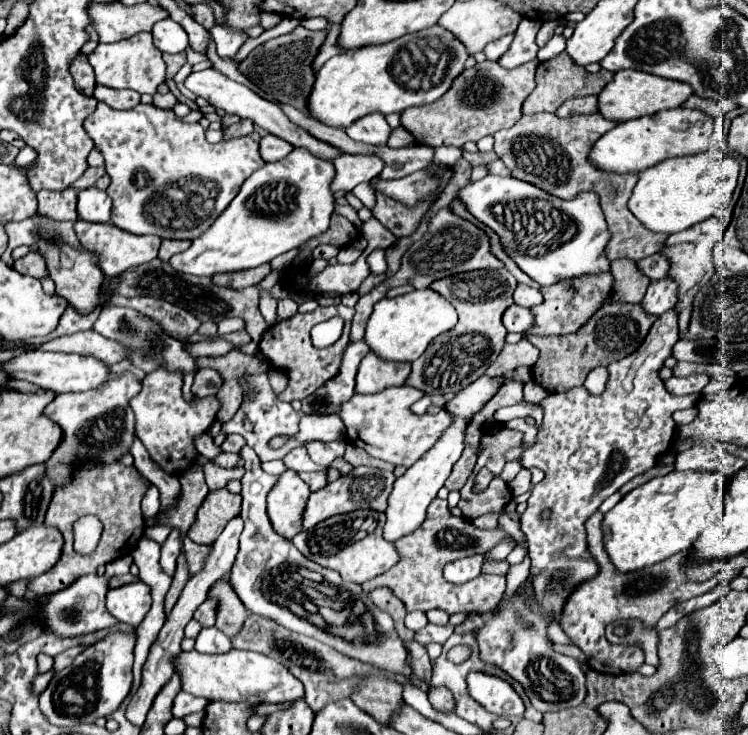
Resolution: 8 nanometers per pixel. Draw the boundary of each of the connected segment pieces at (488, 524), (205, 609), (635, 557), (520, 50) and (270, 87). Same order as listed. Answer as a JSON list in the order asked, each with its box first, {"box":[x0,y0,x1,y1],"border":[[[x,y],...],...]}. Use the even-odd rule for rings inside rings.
[{"box":[472,509,508,529],"border":[[[502,509],[500,513],[488,513],[488,515],[482,515],[482,517],[474,519],[472,523],[474,523],[476,527],[480,527],[480,529],[494,529],[494,527],[498,525],[498,517],[500,517],[502,513],[508,513],[508,511]]]},{"box":[194,599,218,627],"border":[[[206,599],[194,613],[194,619],[200,621],[204,627],[212,627],[216,623],[216,611],[218,611],[218,601],[216,599]]]},{"box":[602,471,726,569],"border":[[[672,471],[630,491],[608,511],[608,515],[604,515],[602,523],[604,535],[606,525],[610,527],[610,543],[606,543],[606,551],[616,569],[642,569],[688,549],[704,531],[709,513],[722,517],[724,502],[718,487],[725,486],[726,482],[725,476],[714,471]]]},{"box":[498,19,540,69],"border":[[[522,19],[516,33],[514,33],[514,41],[510,43],[508,51],[498,59],[498,63],[504,69],[514,69],[522,63],[528,63],[528,61],[536,59],[538,45],[536,45],[534,37],[536,37],[538,29],[540,29],[540,21]]]},{"box":[238,27,328,117],"border":[[[296,27],[292,33],[270,39],[262,45],[258,45],[246,59],[242,59],[238,63],[238,71],[242,75],[246,75],[254,85],[258,85],[268,97],[292,105],[298,111],[302,111],[304,115],[310,117],[308,111],[308,97],[314,85],[314,57],[318,55],[320,45],[324,43],[328,35],[328,29],[324,31],[308,31],[304,27]]]}]

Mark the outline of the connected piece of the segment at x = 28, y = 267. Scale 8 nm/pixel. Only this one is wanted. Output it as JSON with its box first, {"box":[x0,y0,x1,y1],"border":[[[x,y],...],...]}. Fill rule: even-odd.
{"box":[14,251,48,279],"border":[[[30,251],[26,257],[18,259],[14,263],[14,269],[18,273],[24,273],[24,275],[30,275],[30,277],[36,277],[36,279],[44,279],[48,277],[48,269],[46,269],[46,261],[42,257],[40,251]]]}

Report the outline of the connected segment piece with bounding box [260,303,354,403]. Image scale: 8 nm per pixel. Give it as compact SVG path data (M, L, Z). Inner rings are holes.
M342 303L340 305L332 305L332 307L318 307L316 311L312 313L296 313L294 317L274 325L268 329L268 333L264 333L262 341L260 341L260 351L264 353L264 357L268 359L270 365L276 365L276 369L284 371L290 381L288 381L288 387L286 391L280 395L282 401L296 401L296 399L304 399L308 395L312 395L318 387L324 385L324 381L330 381L332 377L338 375L340 371L340 365L342 365L342 355L344 355L344 349L348 347L350 343L350 323L352 323L352 317L354 317L354 309L352 307L344 307ZM330 317L342 317L344 319L344 333L342 337L328 349L316 349L312 347L312 341L310 341L310 329Z

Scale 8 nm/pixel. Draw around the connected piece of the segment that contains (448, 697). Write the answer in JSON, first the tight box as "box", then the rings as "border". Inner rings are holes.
{"box":[428,687,456,713],"border":[[[446,687],[430,689],[428,701],[430,701],[430,705],[432,705],[436,711],[440,711],[440,713],[452,713],[454,707],[456,707],[456,701],[454,701],[450,689],[446,689]]]}

